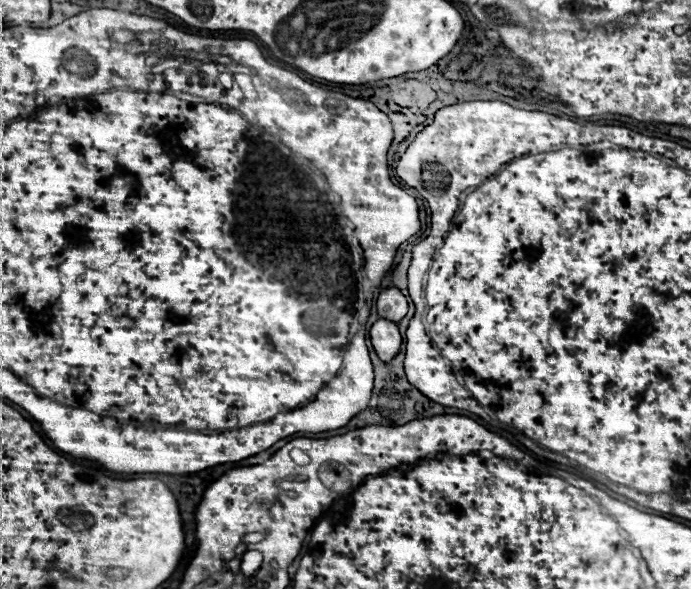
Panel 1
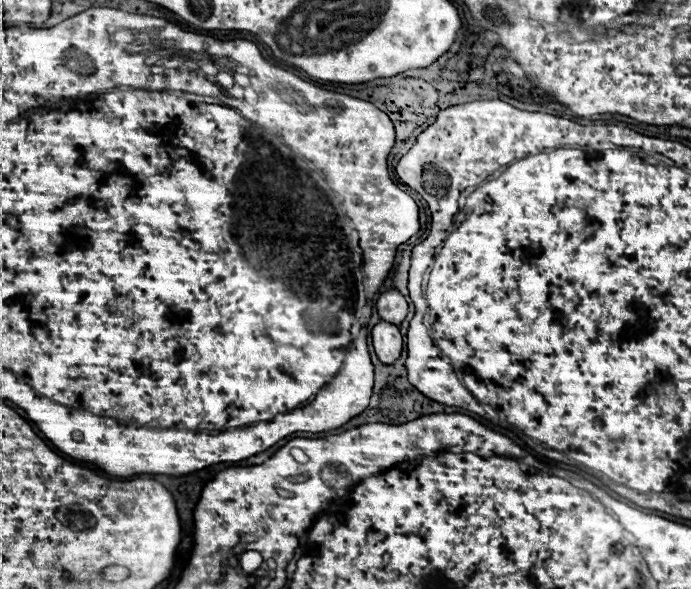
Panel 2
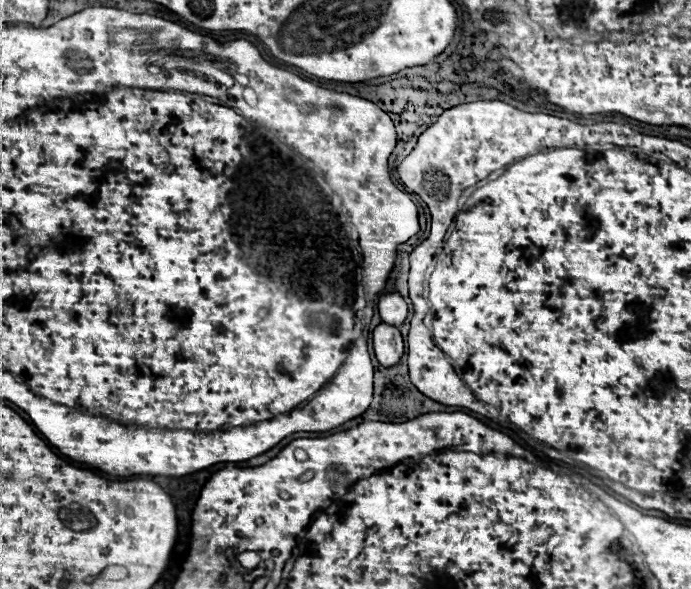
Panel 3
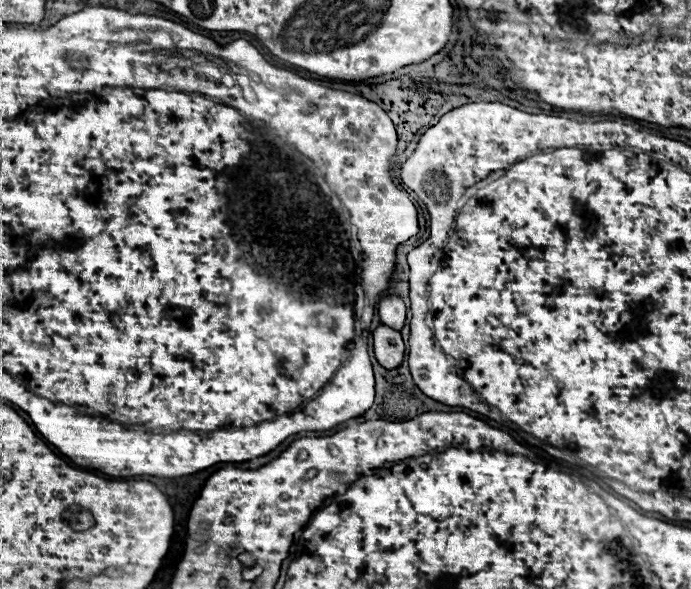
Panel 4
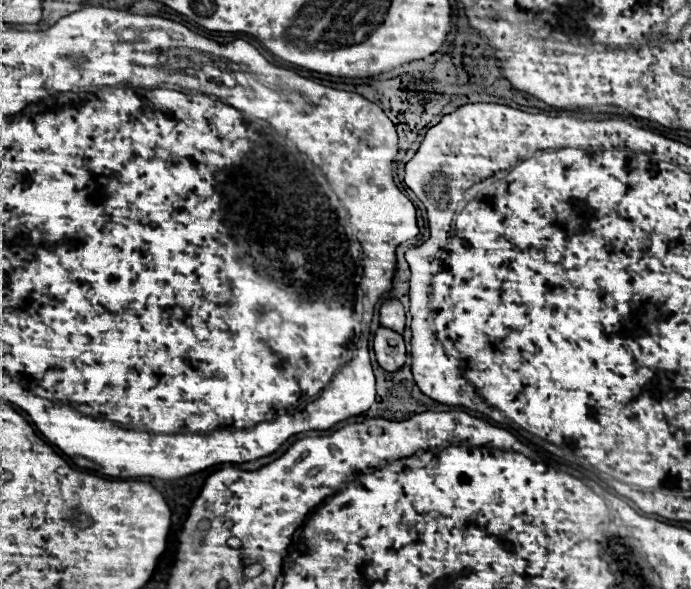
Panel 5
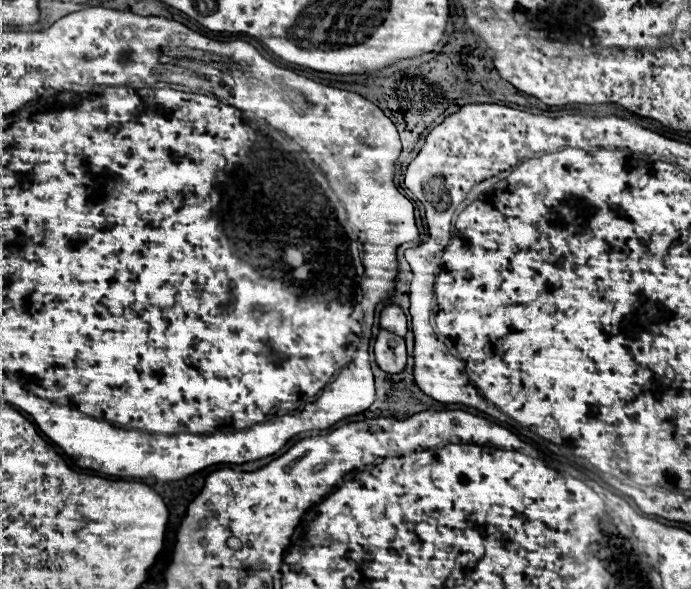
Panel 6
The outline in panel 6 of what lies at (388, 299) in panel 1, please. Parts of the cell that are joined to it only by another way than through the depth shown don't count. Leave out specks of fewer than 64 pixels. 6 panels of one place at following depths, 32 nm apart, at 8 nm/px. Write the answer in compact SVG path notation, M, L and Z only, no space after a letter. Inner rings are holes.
M396 304L384 306L384 310L380 312L380 328L390 330L390 332L404 338L408 332L408 326L406 326L406 316L404 316L402 308Z

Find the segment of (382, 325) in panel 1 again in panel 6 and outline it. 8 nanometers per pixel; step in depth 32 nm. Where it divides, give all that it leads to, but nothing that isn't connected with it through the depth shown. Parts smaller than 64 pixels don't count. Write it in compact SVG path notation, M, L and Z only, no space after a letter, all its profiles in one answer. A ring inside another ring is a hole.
M380 330L376 342L374 342L374 356L380 370L386 374L398 374L406 366L406 348L404 338L398 338L392 332Z

